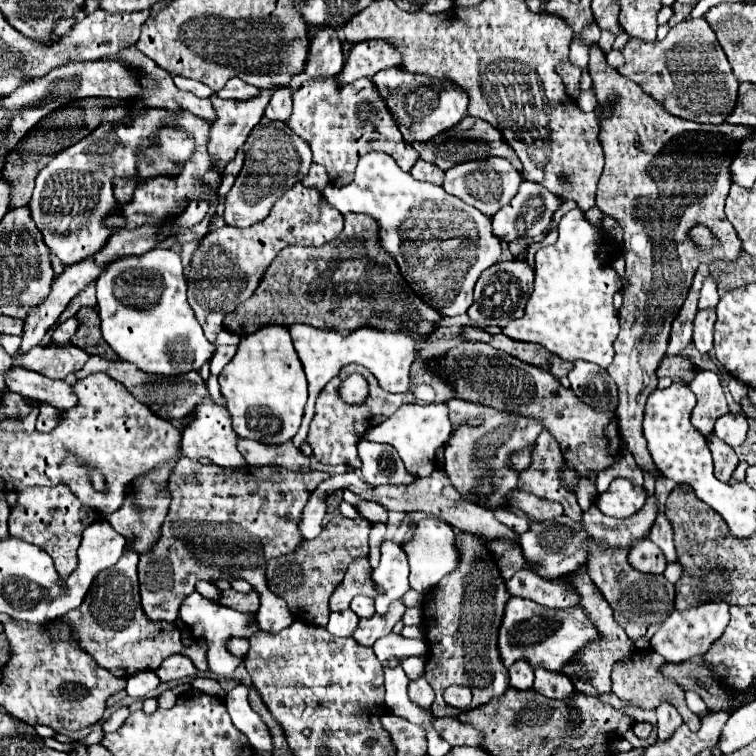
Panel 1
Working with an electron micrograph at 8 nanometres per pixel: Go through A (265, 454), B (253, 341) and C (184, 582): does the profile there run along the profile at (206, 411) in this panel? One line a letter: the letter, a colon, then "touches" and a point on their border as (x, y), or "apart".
A: touches (239, 451)
B: touches (231, 422)
C: touches (227, 467)

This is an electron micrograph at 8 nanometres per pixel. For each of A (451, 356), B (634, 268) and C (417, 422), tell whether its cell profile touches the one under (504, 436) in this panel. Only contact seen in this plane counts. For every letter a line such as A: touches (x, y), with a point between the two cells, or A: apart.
A: touches (500, 410)
B: apart
C: touches (449, 421)

